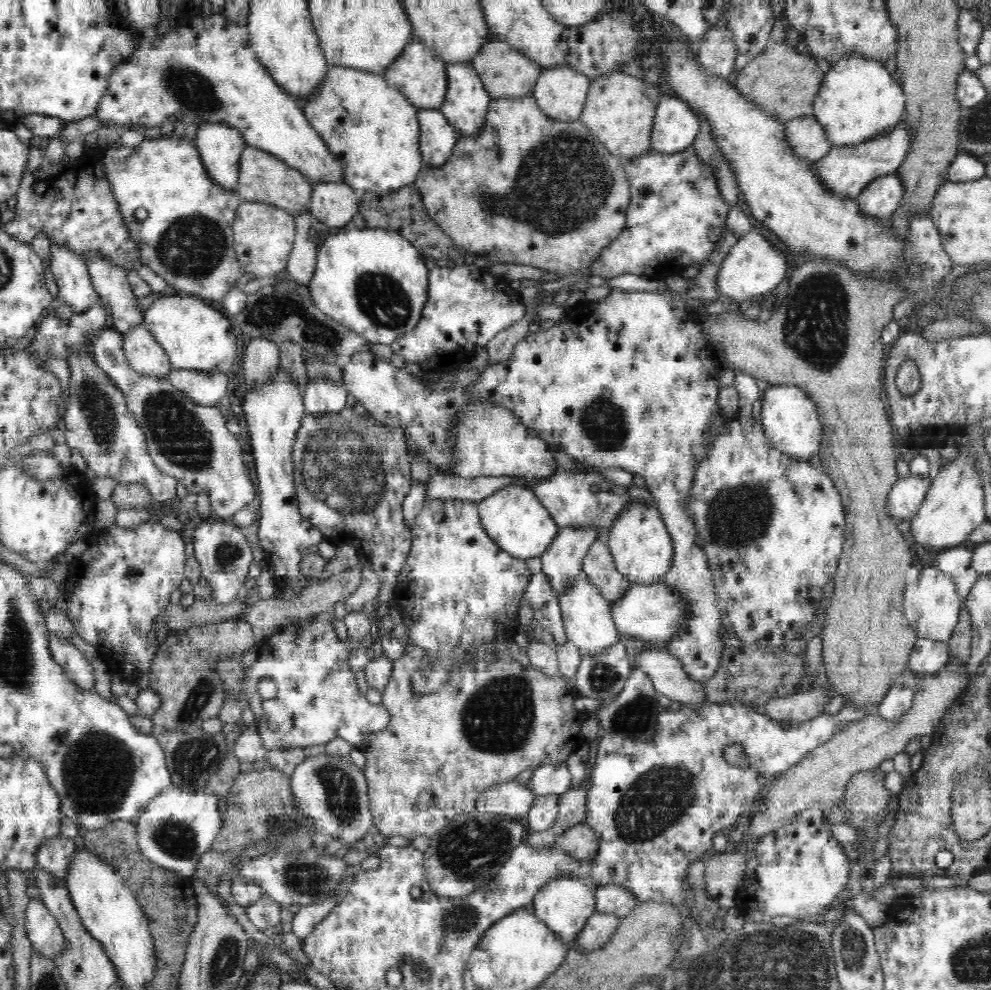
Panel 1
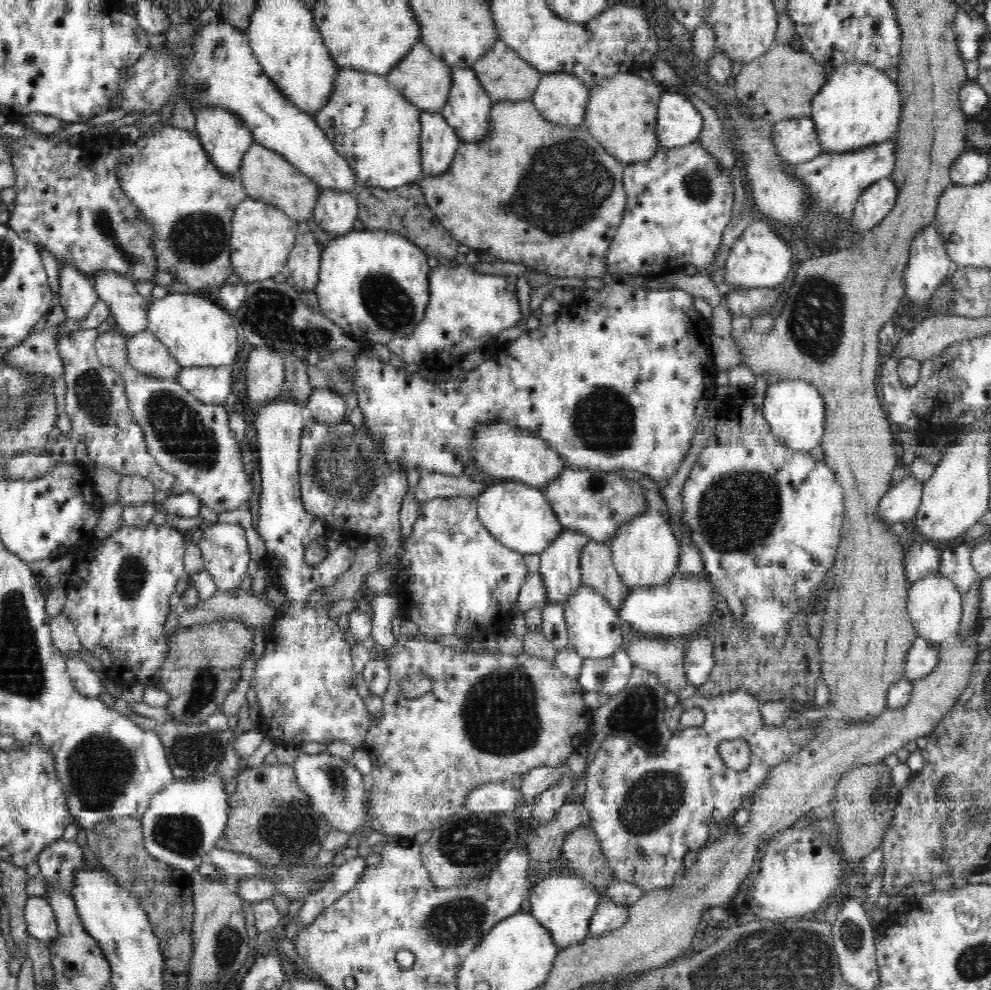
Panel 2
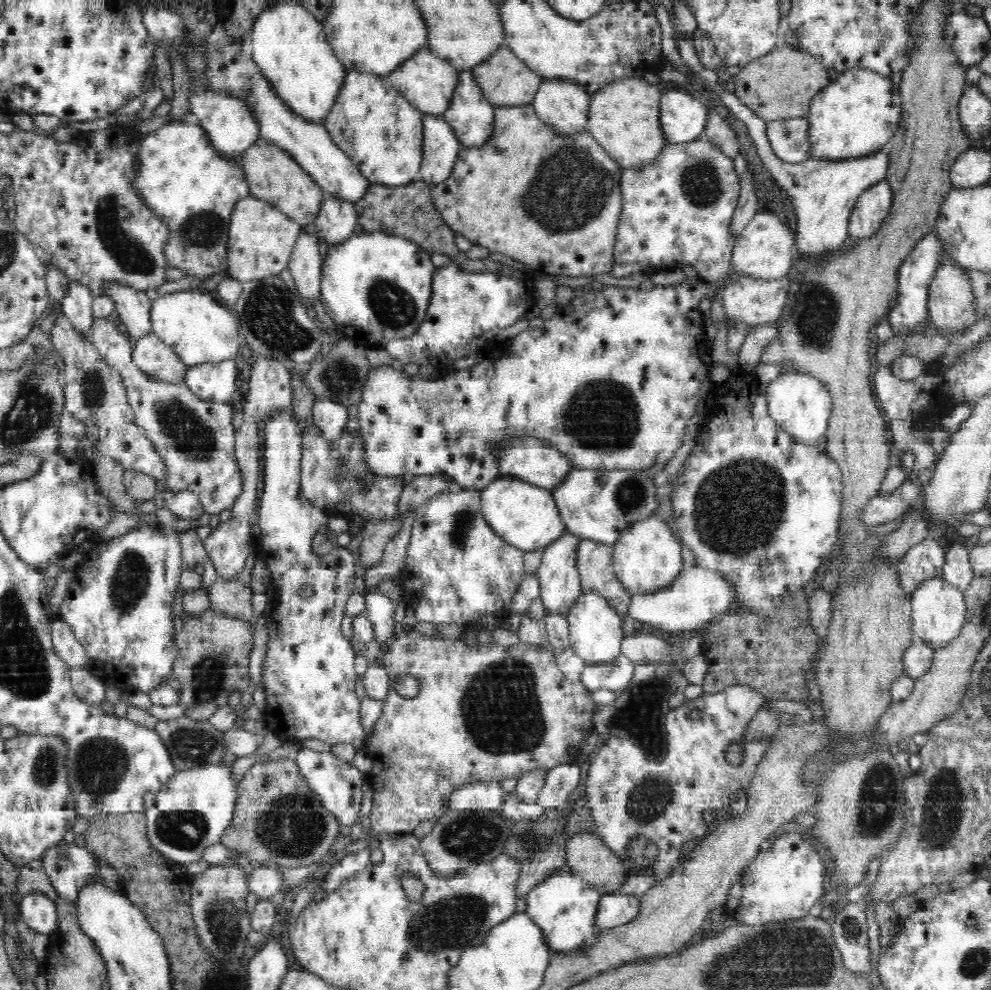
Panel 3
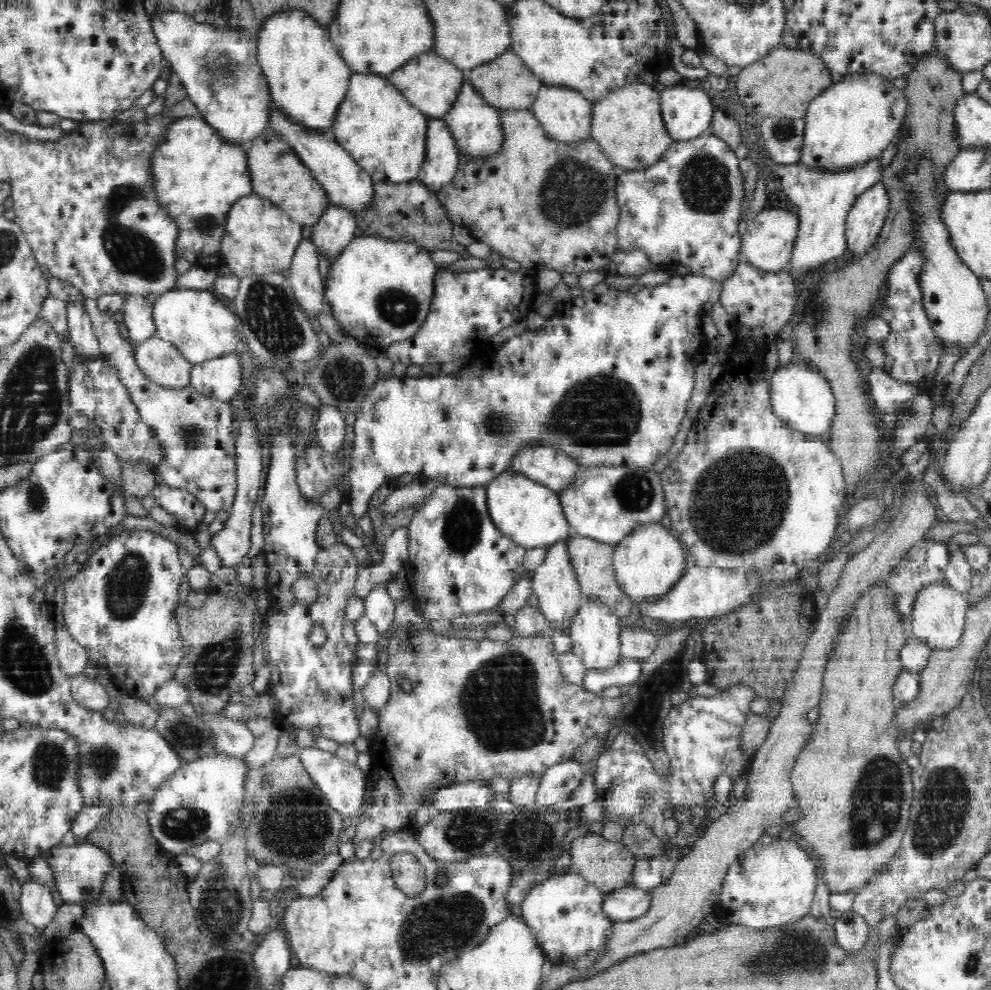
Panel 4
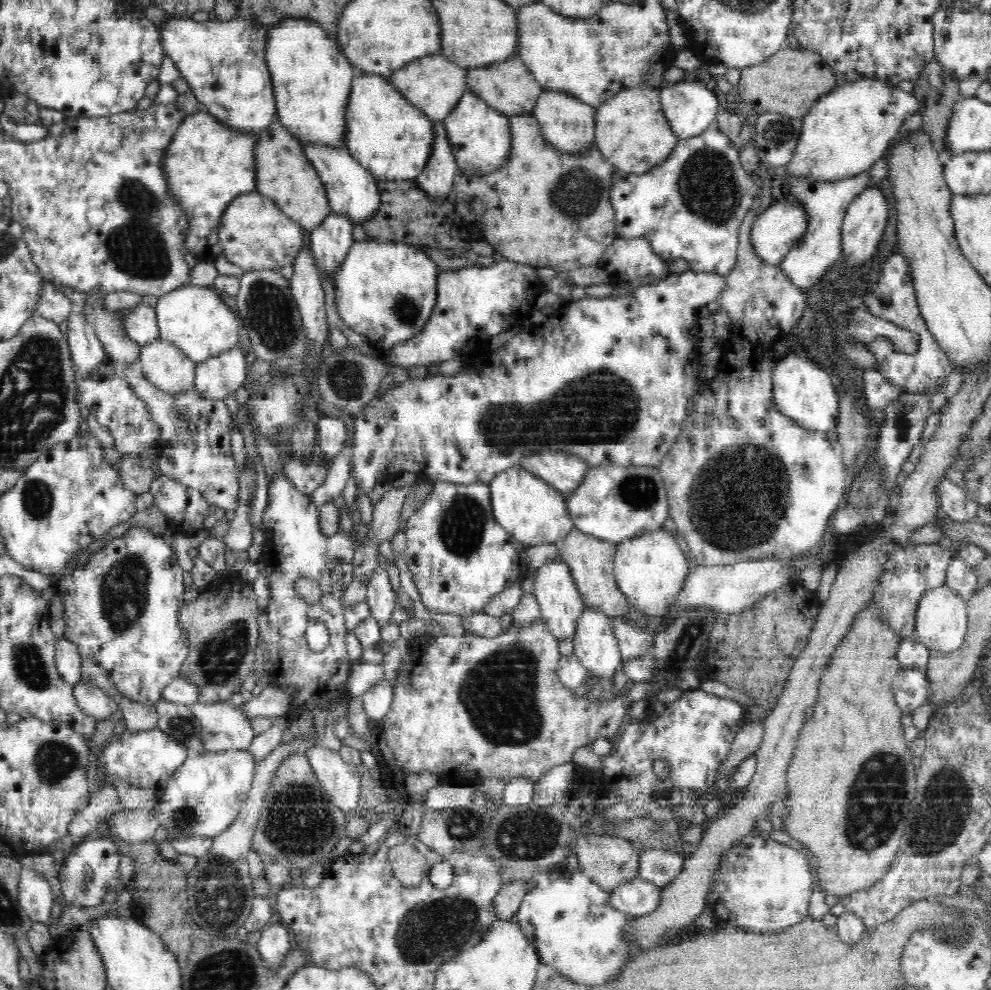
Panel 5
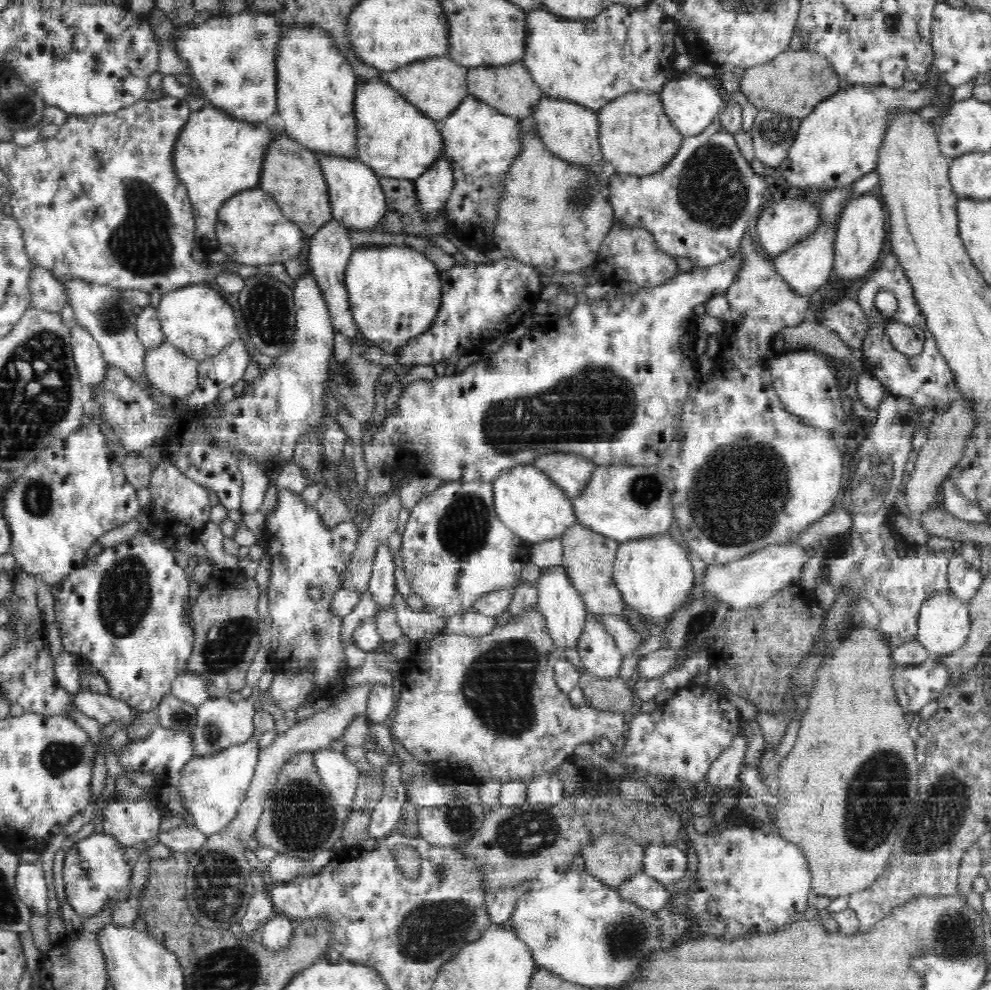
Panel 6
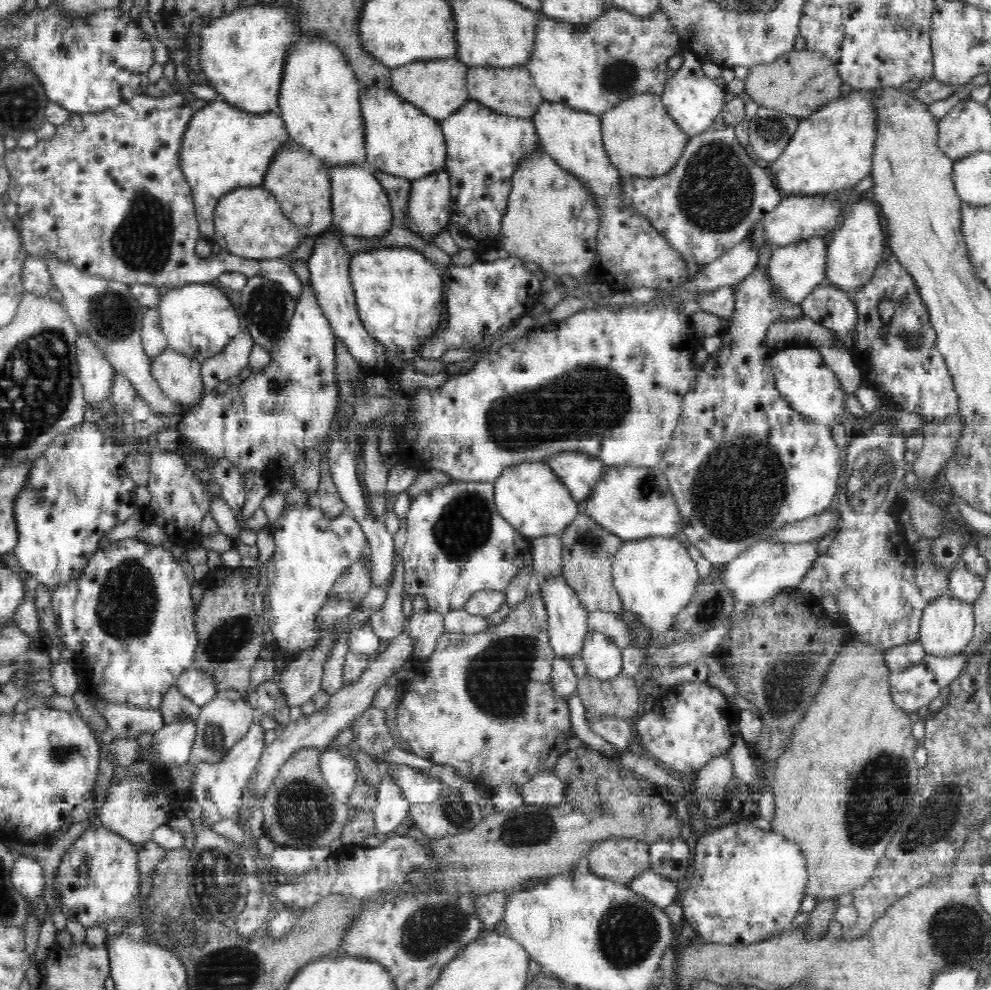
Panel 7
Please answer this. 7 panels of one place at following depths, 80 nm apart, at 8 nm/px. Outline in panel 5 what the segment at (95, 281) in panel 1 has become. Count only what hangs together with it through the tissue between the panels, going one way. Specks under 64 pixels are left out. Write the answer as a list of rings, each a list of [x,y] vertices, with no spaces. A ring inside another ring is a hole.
[[[146,301],[132,307],[132,312],[124,319],[124,331],[140,346],[160,339],[156,310]]]

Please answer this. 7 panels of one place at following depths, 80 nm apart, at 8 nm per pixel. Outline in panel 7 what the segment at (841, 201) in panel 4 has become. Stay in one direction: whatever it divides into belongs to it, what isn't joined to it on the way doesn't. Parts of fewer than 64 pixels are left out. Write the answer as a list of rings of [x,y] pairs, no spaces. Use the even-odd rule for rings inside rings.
[[[815,236],[782,248],[773,248],[768,264],[768,284],[775,298],[795,307],[808,298],[816,286],[822,284],[825,279],[825,248],[828,238]]]

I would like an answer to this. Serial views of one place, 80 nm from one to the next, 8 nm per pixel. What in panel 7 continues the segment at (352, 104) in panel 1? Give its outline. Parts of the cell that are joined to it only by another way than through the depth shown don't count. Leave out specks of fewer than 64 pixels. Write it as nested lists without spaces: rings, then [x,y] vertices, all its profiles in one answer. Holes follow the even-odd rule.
[[[378,87],[362,88],[359,104],[363,110],[368,165],[373,169],[413,181],[446,168],[447,140],[439,120],[424,114],[394,91]]]

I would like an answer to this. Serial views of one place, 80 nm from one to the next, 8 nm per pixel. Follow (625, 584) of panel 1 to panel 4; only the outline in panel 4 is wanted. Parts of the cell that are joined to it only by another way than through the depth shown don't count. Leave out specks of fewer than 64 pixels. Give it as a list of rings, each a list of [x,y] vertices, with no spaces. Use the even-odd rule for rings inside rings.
[[[574,532],[570,534],[567,540],[568,558],[572,561],[576,580],[581,585],[584,598],[596,599],[596,601],[604,603],[604,606],[608,606],[608,610],[621,618],[630,614],[632,599],[620,589],[613,571],[612,559],[615,545],[606,544],[587,536],[580,536]]]

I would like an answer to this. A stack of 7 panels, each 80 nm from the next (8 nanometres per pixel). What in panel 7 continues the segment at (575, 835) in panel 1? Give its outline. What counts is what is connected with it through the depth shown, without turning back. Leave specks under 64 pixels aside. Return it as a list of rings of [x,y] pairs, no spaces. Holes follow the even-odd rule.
[[[630,837],[601,840],[590,848],[590,872],[630,884],[635,876],[651,868],[651,846]]]

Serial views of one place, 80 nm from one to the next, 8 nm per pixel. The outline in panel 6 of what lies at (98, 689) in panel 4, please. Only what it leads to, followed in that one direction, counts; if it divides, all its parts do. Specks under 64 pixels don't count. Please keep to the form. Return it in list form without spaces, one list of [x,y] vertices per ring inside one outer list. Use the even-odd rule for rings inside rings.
[[[80,689],[73,698],[73,704],[89,716],[103,725],[108,725],[114,720],[122,722],[122,729],[131,726],[131,722],[137,719],[139,711],[128,703],[118,700],[108,694],[103,695],[90,689]]]

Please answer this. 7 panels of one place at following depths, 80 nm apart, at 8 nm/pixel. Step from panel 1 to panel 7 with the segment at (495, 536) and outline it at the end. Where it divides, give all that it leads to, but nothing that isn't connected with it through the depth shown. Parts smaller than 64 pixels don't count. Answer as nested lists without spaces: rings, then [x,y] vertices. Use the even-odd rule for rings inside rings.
[[[524,461],[504,469],[495,480],[495,505],[504,520],[530,539],[560,535],[580,513],[580,504],[546,461]]]

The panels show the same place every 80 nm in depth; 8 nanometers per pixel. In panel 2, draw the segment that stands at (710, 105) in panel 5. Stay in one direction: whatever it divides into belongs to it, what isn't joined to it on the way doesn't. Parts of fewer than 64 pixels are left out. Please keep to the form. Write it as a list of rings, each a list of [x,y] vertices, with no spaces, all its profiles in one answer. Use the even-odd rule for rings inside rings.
[[[664,89],[657,111],[659,146],[678,148],[699,137],[704,120],[684,91]]]

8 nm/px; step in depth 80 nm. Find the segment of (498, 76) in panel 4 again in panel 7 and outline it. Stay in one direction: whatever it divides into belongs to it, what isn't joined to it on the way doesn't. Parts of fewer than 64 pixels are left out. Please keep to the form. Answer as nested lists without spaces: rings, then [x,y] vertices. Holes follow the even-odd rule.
[[[470,66],[467,70],[469,100],[506,116],[532,118],[545,102],[526,66],[496,68]]]

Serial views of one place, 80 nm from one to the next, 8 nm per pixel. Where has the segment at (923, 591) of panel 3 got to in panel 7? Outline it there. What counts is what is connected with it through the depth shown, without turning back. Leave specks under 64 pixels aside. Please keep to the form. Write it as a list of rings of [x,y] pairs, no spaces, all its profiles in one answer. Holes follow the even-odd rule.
[[[942,595],[924,607],[918,641],[925,648],[927,654],[935,657],[951,657],[958,655],[971,642],[974,631],[975,613],[972,604],[951,595]]]

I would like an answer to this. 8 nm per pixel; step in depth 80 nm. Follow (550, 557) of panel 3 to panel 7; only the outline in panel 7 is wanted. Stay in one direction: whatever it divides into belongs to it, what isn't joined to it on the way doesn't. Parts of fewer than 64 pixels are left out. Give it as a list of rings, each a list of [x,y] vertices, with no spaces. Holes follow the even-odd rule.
[[[561,575],[541,580],[540,592],[546,603],[548,615],[549,643],[556,657],[569,660],[574,655],[580,655],[583,650],[583,640],[587,638],[587,610],[582,606],[576,592],[568,587]]]

